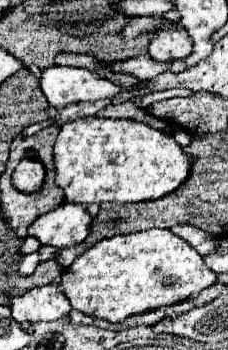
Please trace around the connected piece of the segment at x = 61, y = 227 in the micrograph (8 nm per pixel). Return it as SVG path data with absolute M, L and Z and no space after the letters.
M62 203L54 211L42 215L32 223L30 235L42 245L72 247L82 243L92 229L92 217L80 203Z

